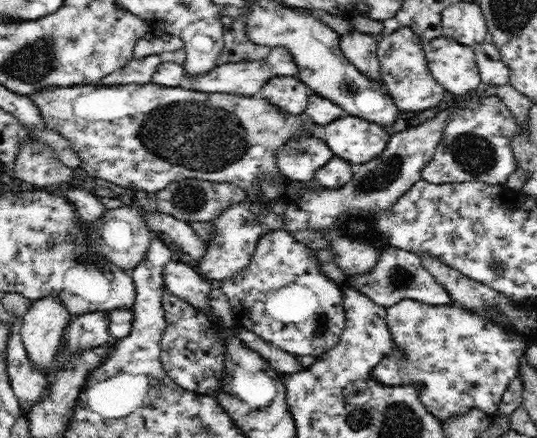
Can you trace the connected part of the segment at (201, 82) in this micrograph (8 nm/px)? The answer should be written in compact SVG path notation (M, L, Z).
M285 47L270 48L270 55L262 61L239 61L238 63L218 64L206 75L190 79L185 75L185 84L189 89L203 91L204 93L234 93L242 97L252 97L260 94L262 87L268 84L274 77L297 77L297 63L292 54Z

